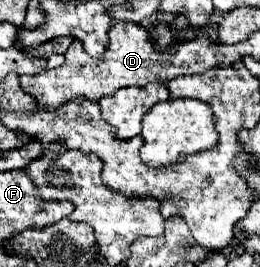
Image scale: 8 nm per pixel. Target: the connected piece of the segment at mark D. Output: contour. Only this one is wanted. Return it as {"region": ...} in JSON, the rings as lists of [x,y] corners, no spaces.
{"region":[[[114,21],[108,34],[110,39],[108,49],[98,57],[88,55],[82,43],[74,39],[68,49],[68,59],[62,67],[52,71],[42,71],[42,75],[36,77],[28,77],[28,75],[20,77],[24,91],[26,93],[30,91],[30,95],[36,97],[40,107],[52,111],[62,103],[74,99],[76,95],[84,95],[90,101],[98,101],[106,95],[114,95],[120,87],[130,87],[130,85],[142,87],[146,83],[156,83],[156,81],[166,83],[170,79],[176,79],[178,75],[198,75],[214,67],[228,67],[232,65],[232,61],[242,59],[238,47],[220,45],[210,41],[208,37],[196,37],[180,45],[174,45],[164,53],[158,53],[146,29],[128,21]]]}

